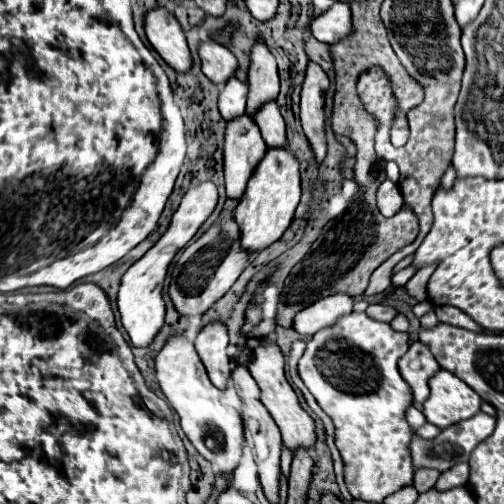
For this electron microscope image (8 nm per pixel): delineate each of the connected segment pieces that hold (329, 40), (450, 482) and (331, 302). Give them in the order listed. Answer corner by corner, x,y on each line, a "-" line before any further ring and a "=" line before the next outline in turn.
334,2
330,10
320,14
310,24
312,34
326,44
336,44
344,38
348,38
354,30
352,24
352,12
348,2
=
456,464
440,474
436,488
456,488
466,484
468,484
468,464
=
334,294
334,296
322,298
316,304
296,314
294,330
302,336
314,336
318,330
332,326
332,322
352,312
352,304
354,300
348,294
338,294
338,296

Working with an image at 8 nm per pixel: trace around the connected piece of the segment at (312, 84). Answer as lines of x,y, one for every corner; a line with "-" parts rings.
310,62
306,70
306,80
302,86
302,102
300,102
300,120
304,134
314,150
316,162
322,164
326,158
326,130
324,130
324,92
328,90
330,80
326,72

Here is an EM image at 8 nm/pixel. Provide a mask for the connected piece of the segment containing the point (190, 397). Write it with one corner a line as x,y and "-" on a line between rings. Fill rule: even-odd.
170,336
166,346
156,356
158,384
180,416
180,426
196,452
214,468
238,468
242,460
244,422
236,408
226,404
224,392
208,382
208,374
194,350
194,344
184,336

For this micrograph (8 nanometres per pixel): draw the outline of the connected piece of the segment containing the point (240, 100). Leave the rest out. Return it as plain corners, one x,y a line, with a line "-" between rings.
230,78
220,90
220,98
218,98
218,108
222,118
230,122
234,118
244,116
246,96
248,96
248,86
242,84
238,78

